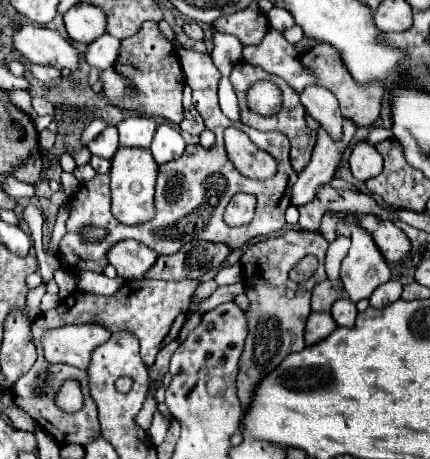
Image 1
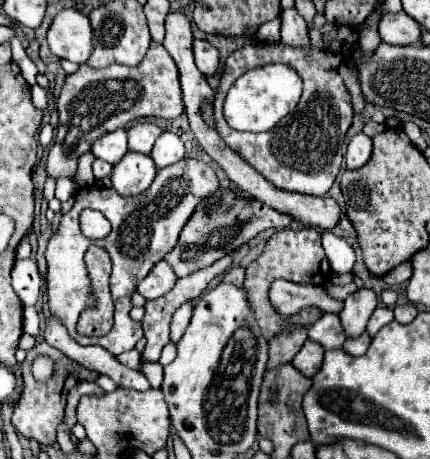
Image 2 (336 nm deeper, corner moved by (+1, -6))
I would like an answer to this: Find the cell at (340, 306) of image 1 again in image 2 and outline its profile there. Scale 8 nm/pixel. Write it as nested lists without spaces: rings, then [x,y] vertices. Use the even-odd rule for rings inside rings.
[[[323,313],[313,325],[309,325],[309,339],[321,343],[325,349],[339,349],[345,343],[345,331],[339,323],[339,315]]]

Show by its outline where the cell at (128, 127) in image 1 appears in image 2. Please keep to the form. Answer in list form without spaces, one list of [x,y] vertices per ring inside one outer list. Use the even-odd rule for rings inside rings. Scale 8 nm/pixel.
[[[151,121],[145,123],[135,123],[133,127],[127,129],[127,137],[129,137],[129,147],[139,149],[141,153],[149,153],[153,149],[155,139],[163,133],[163,129]]]

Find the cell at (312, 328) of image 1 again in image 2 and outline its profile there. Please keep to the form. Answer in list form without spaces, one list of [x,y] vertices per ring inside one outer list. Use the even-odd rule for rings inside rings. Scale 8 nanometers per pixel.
[[[307,339],[305,345],[301,347],[301,351],[293,357],[293,365],[305,375],[305,377],[313,377],[321,363],[323,363],[323,355],[325,355],[325,349],[319,347],[319,343]]]

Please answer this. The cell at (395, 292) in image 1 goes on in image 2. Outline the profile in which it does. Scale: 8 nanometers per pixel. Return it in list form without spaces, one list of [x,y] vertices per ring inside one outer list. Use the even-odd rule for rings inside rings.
[[[379,305],[379,307],[373,311],[371,319],[369,319],[367,333],[373,337],[383,325],[387,325],[387,323],[391,323],[391,321],[393,321],[393,311],[391,311],[389,307],[385,307],[385,305]]]

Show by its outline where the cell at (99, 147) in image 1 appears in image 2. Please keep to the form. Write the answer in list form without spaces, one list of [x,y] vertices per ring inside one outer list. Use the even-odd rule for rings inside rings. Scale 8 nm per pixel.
[[[117,129],[117,131],[101,135],[93,143],[91,153],[97,159],[103,159],[103,161],[107,161],[111,165],[117,163],[127,153],[127,133],[125,133],[125,129]]]

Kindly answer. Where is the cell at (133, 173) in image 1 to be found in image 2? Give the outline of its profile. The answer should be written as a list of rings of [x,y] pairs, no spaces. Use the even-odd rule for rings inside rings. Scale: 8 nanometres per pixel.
[[[129,151],[119,163],[113,165],[111,183],[115,191],[123,197],[133,197],[143,193],[155,179],[155,163],[149,155]]]

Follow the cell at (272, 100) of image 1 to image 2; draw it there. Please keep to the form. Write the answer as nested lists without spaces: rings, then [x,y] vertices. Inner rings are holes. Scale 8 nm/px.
[[[263,65],[241,75],[227,93],[223,111],[229,127],[237,131],[269,131],[285,115],[289,115],[301,97],[301,79],[287,65]]]

